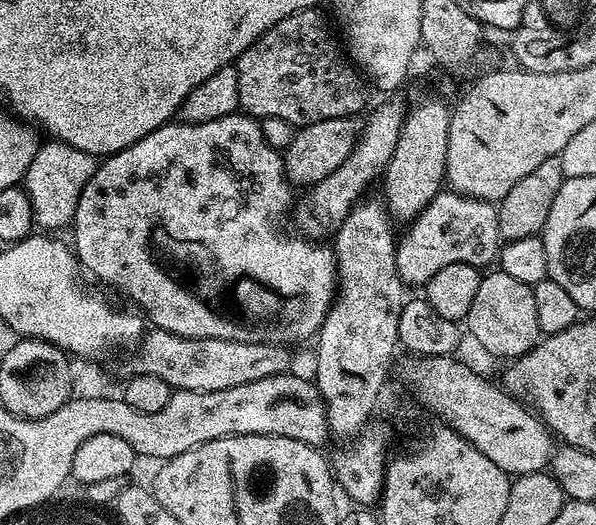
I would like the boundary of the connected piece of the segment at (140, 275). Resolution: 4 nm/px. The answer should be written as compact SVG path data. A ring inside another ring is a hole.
M240 111L232 112L230 116L223 118L215 118L207 122L199 122L198 124L191 124L188 122L170 122L157 128L151 134L147 134L139 142L135 142L131 146L127 146L121 152L114 152L113 155L104 157L98 163L97 169L91 174L91 178L87 182L87 186L83 186L83 194L77 203L77 209L73 215L73 222L71 231L73 231L73 240L71 239L72 247L75 249L75 255L79 261L80 267L86 273L91 272L95 276L99 276L105 283L111 284L121 291L126 292L135 303L142 308L140 311L147 317L149 315L150 325L153 328L162 328L171 334L179 334L183 338L223 338L224 340L234 340L235 342L255 342L256 344L284 344L290 345L291 340L305 340L316 337L321 323L324 322L325 316L329 313L331 305L335 300L335 277L337 275L337 262L332 247L324 248L321 244L312 244L309 240L296 240L293 236L284 236L277 227L281 224L281 219L285 216L285 211L293 204L293 192L291 181L285 175L285 162L282 153L278 149L270 148L269 144L263 138L261 125L254 117L242 114Z

